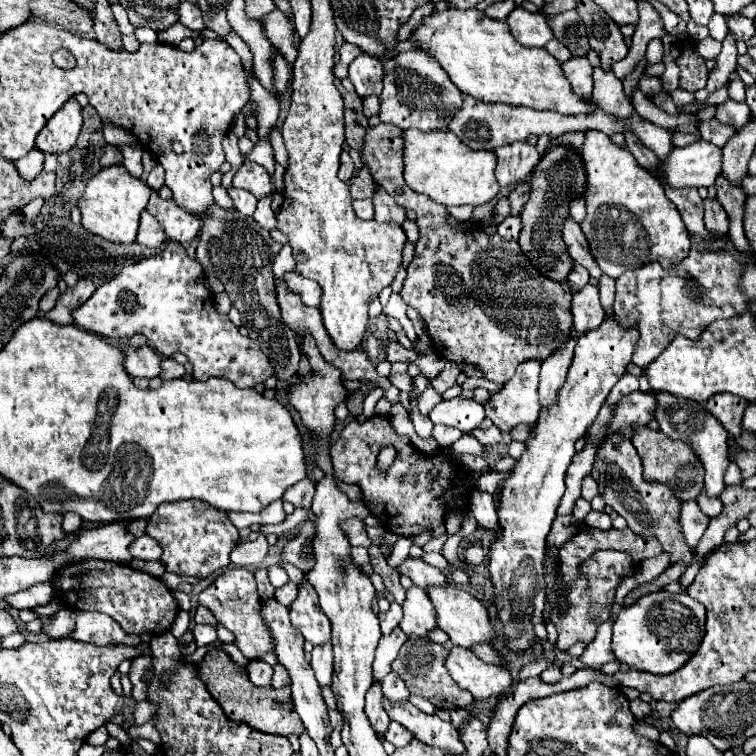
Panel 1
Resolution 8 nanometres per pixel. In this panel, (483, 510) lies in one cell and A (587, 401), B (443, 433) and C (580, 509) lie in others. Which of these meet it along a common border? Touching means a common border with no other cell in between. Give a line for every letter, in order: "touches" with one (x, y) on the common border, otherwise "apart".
A: touches (497, 517)
B: apart
C: apart

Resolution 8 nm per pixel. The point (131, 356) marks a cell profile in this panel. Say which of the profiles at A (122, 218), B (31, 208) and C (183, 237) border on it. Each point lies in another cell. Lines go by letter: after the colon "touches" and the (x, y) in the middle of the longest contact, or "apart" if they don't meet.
A: apart
B: apart
C: apart

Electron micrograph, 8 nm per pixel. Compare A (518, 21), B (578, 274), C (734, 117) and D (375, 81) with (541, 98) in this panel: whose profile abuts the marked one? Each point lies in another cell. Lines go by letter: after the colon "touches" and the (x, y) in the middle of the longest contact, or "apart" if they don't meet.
A: touches (518, 41)
B: apart
C: apart
D: apart

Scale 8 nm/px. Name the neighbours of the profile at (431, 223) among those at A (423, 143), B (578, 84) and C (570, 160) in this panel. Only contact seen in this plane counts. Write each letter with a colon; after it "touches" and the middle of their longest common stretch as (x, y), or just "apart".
A: touches (405, 181)
B: apart
C: touches (535, 268)

